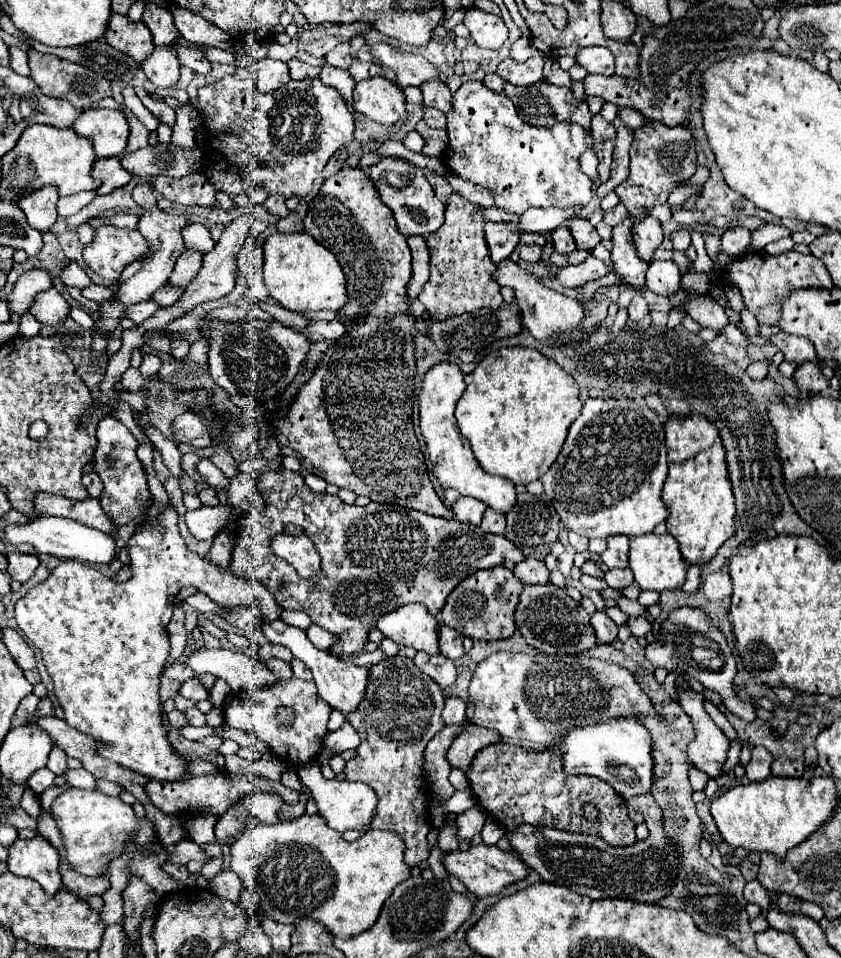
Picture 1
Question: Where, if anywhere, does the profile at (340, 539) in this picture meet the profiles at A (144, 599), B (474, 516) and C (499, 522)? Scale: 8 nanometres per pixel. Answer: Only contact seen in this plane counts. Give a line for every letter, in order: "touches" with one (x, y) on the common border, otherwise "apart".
A: touches (258, 583)
B: touches (466, 522)
C: touches (489, 532)

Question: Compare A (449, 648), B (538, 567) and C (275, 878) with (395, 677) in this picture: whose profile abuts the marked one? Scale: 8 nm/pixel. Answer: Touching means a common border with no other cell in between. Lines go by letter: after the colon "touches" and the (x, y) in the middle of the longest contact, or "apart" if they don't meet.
A: apart
B: apart
C: touches (401, 840)

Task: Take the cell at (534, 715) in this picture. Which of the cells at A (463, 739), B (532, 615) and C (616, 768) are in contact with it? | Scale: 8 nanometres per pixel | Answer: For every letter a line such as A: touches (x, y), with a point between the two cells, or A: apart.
A: touches (487, 727)
B: touches (558, 655)
C: touches (594, 723)

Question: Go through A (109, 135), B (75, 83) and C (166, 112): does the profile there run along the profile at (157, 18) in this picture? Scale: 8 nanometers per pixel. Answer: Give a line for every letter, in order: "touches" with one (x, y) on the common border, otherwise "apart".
A: apart
B: apart
C: apart

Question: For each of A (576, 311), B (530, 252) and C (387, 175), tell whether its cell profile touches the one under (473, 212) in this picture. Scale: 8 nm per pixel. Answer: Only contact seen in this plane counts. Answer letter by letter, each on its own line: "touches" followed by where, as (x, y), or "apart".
A: touches (493, 277)
B: apart
C: touches (441, 225)

